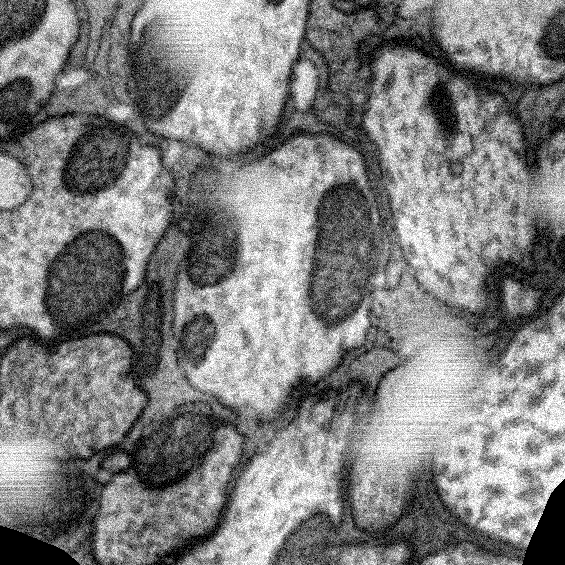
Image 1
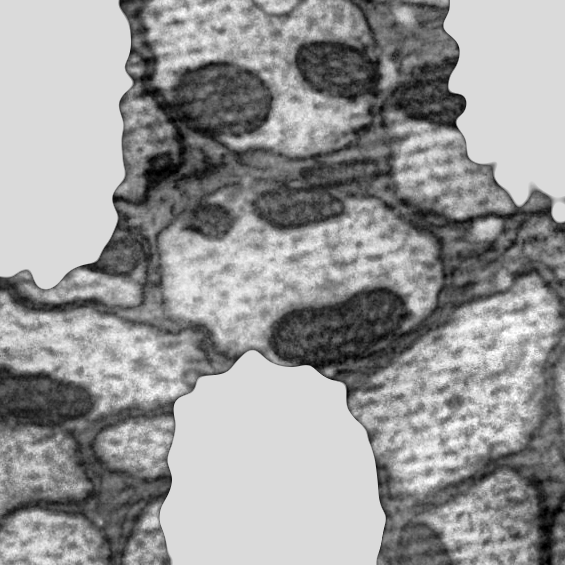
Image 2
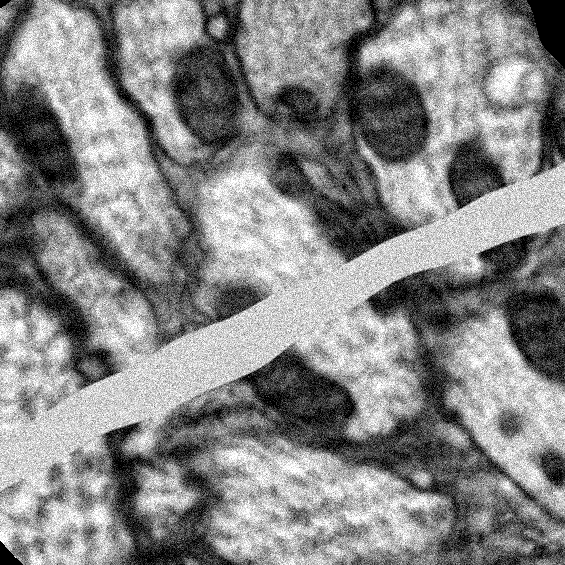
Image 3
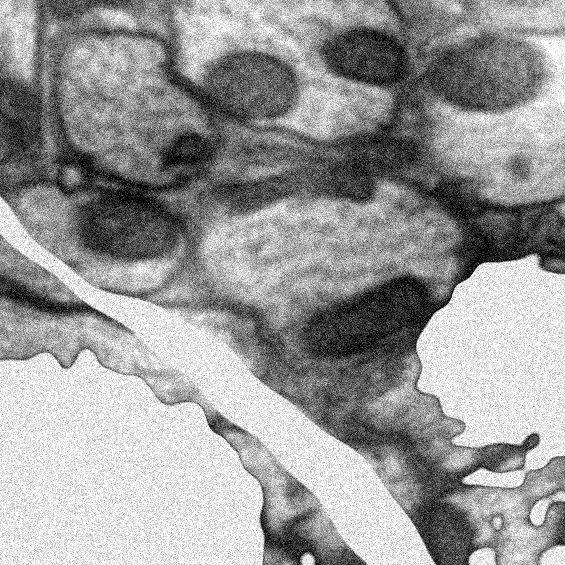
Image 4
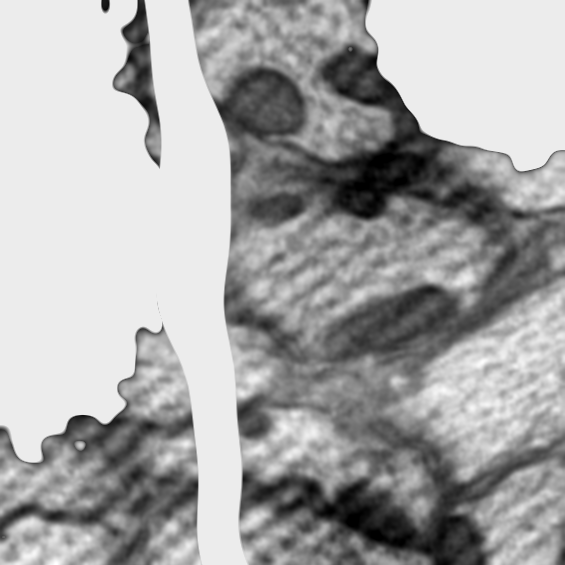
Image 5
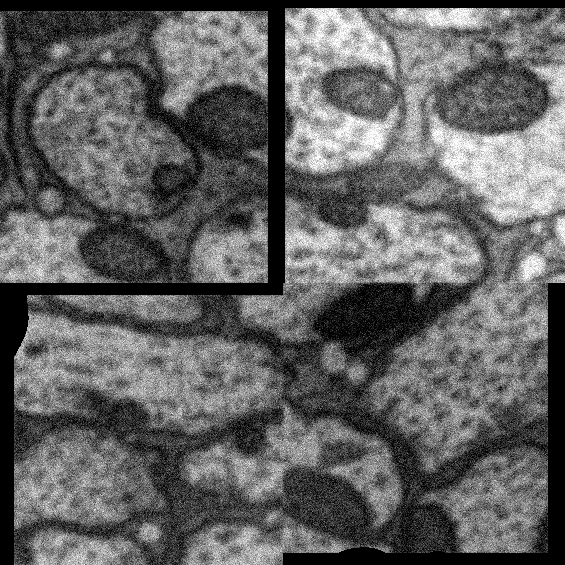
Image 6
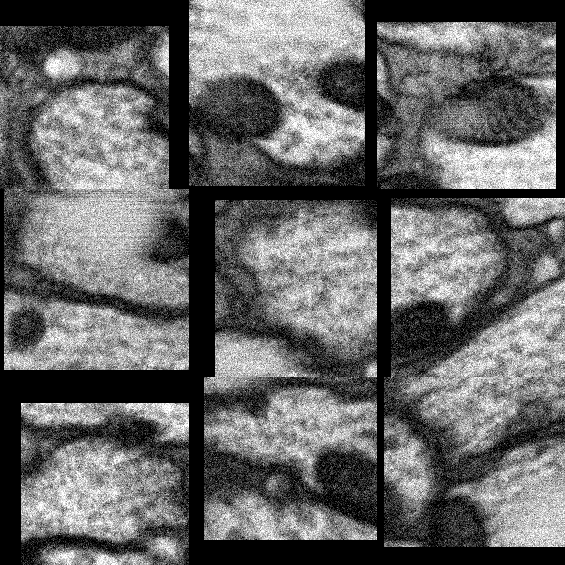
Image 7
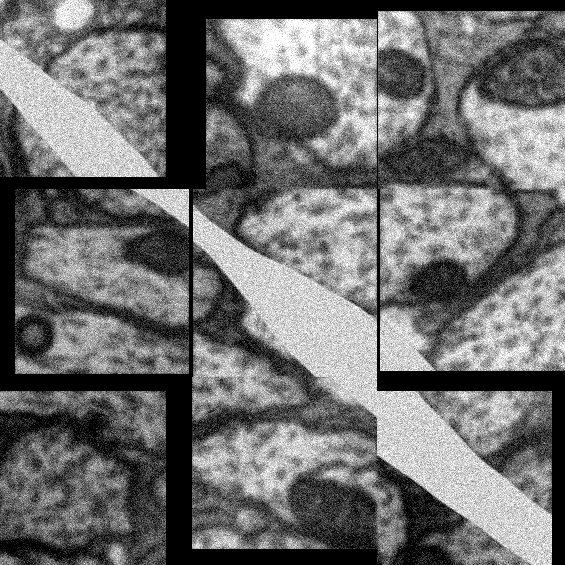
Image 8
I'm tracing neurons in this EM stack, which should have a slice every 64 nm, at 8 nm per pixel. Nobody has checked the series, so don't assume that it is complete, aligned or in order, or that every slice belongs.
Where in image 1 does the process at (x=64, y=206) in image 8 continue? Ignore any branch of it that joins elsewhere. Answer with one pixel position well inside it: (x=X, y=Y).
(x=116, y=462)

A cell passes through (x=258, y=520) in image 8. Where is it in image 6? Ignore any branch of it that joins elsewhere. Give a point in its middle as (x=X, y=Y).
(x=278, y=515)

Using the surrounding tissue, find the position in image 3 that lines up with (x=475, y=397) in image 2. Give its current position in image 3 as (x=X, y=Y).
(x=312, y=527)

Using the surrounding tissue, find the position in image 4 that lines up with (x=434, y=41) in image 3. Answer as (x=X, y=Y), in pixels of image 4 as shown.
(x=214, y=7)

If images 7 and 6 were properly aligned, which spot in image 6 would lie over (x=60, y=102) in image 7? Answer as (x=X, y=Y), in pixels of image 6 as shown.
(x=65, y=88)

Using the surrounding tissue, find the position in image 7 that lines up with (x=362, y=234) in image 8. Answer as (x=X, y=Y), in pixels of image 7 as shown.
(x=364, y=270)

